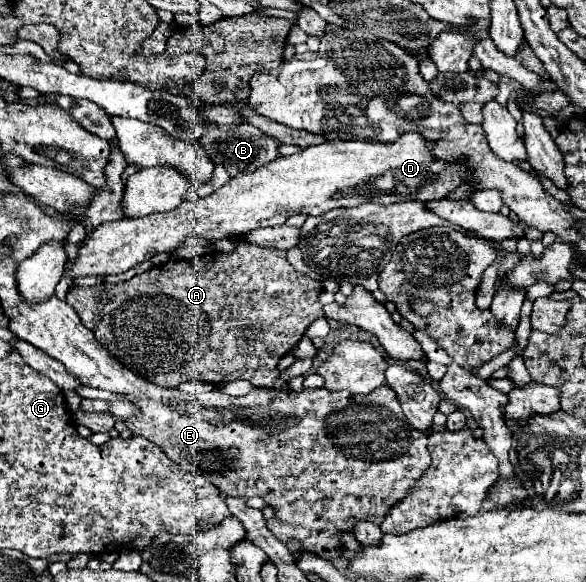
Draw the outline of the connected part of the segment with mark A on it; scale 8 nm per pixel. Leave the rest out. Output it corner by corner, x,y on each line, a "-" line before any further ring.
242,237
234,239
234,243
238,249
230,255
206,253
190,261
170,259
126,283
102,283
96,287
74,285
68,289
68,303
96,339
112,351
118,363
160,387
178,387
190,379
212,385
248,379
254,387
272,389
280,377
280,357
296,347
314,319
324,317
322,305
318,303
322,283
298,273
286,261
286,251
256,247

